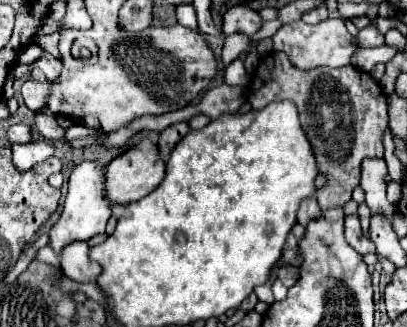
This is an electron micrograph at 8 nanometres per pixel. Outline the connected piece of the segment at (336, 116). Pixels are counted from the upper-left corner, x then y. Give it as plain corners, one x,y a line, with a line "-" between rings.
272,51
256,69
248,99
254,109
282,99
296,103
320,173
328,177
328,185
316,191
322,211
342,207
352,199
352,189
360,183
360,163
364,157
384,157
382,137
388,129
388,113
370,113
370,75
352,65
302,71
288,61
286,53

